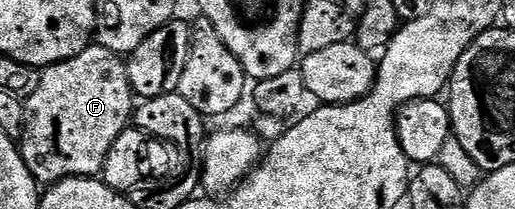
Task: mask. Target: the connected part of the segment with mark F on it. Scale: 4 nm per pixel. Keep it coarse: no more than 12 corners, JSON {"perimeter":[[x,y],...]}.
{"perimeter":[[90,45],[24,100],[38,184],[97,177],[130,126],[126,60]]}

